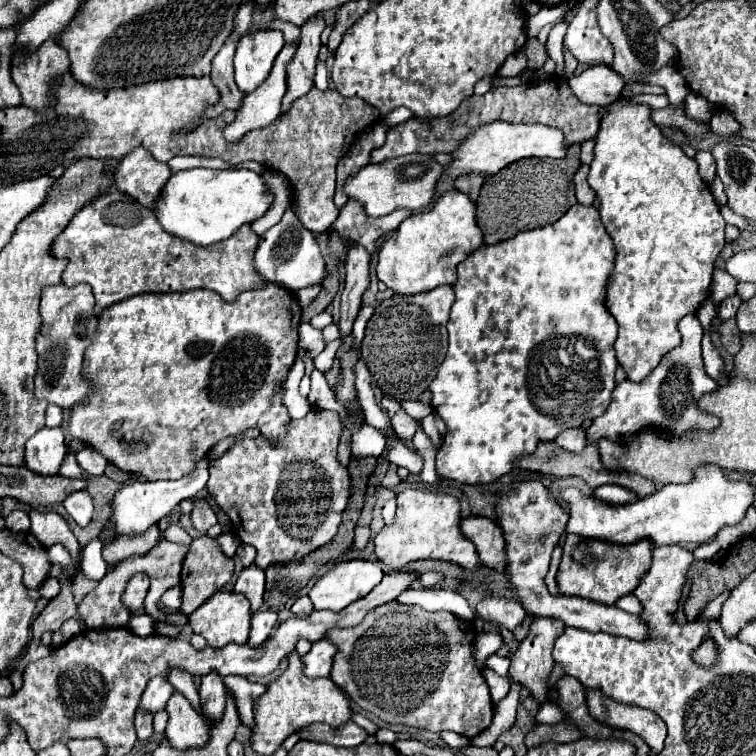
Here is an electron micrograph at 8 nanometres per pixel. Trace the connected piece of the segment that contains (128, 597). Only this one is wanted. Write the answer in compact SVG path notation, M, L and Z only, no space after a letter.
M136 574L130 584L126 586L124 594L122 594L122 602L124 606L134 614L138 612L142 606L144 606L144 598L148 594L148 586L150 586L150 580L146 578L146 574Z

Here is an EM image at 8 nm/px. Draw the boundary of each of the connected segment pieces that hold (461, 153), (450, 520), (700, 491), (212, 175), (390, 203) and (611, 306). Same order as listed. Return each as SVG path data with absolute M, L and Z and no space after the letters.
M492 122L482 128L478 128L474 134L470 134L464 144L452 152L454 162L444 166L444 176L464 176L472 172L480 174L496 174L504 166L522 160L522 158L562 158L566 156L568 144L564 142L564 136L558 128L542 126L542 124L508 124L508 122Z
M406 488L396 496L396 500L398 510L394 522L384 526L384 530L374 538L378 560L392 566L392 570L402 570L406 564L416 560L446 560L472 572L482 566L474 544L460 530L462 506L456 496L434 490Z
M702 466L696 468L696 478L692 482L666 484L662 490L656 490L654 494L632 504L604 504L594 496L582 494L578 488L564 488L558 502L568 506L570 520L566 532L582 538L596 538L622 546L636 544L646 538L654 546L672 546L680 542L702 544L712 540L722 526L738 524L746 516L746 510L754 502L754 484L730 482L720 468Z
M182 170L176 172L156 202L160 224L174 236L190 240L198 246L210 246L232 236L242 224L262 218L274 202L266 182L252 170Z
M406 154L380 164L364 166L356 176L348 178L344 190L352 200L364 204L368 216L386 216L398 208L418 210L422 206L428 206L434 198L438 176L442 176L442 164L438 164L434 156Z
M624 100L610 104L610 114L600 122L588 184L600 200L600 218L616 250L614 272L606 284L606 308L618 322L618 338L614 342L616 358L628 380L640 382L660 364L670 348L682 342L678 322L688 314L696 314L710 296L714 260L724 248L726 222L710 186L698 176L696 160L688 158L678 144L660 132L650 120L650 108L644 104L632 106L624 104Z

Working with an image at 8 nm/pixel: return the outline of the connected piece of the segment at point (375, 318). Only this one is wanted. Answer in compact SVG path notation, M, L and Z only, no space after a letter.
M438 286L430 292L400 296L380 302L368 320L362 340L362 360L366 362L374 384L396 400L418 400L434 380L448 348L446 322L454 304L452 286Z

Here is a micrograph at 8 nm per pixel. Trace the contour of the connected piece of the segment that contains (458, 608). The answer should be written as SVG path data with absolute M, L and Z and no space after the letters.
M408 588L398 596L398 602L402 604L416 604L424 610L448 610L464 620L472 620L476 614L468 606L466 598L460 596L454 590L416 590Z

